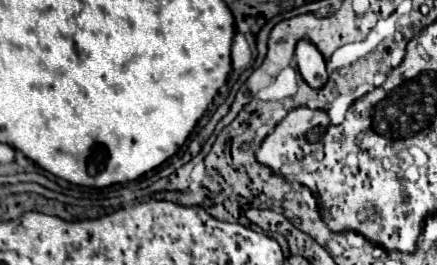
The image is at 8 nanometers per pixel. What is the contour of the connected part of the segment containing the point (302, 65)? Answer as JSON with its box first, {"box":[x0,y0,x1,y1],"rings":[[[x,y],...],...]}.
{"box":[296,38,328,88],"rings":[[[302,38],[296,44],[296,64],[298,70],[302,74],[302,78],[312,86],[312,88],[322,88],[328,80],[328,72],[326,72],[326,60],[322,56],[322,52],[308,40]]]}

